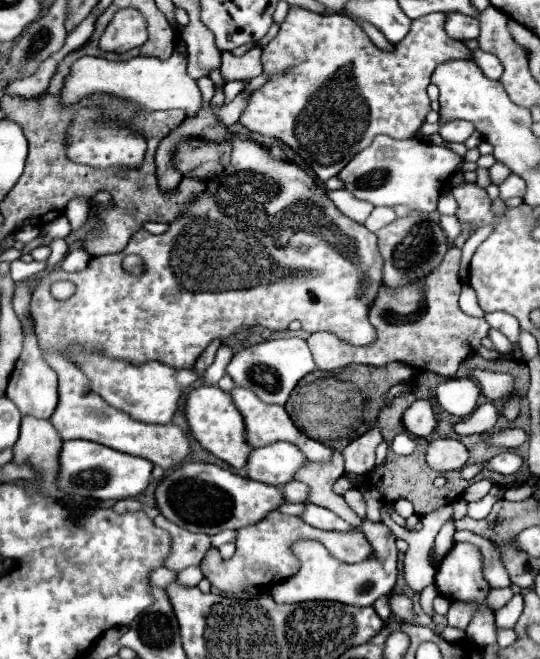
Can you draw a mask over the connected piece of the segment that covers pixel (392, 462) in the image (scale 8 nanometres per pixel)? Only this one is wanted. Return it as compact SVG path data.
M418 438L416 440L416 450L410 456L398 456L392 450L388 450L386 462L382 464L380 470L374 472L374 478L372 478L372 474L366 478L366 486L380 490L382 496L384 496L384 500L398 500L398 498L410 500L414 504L416 516L424 516L424 514L428 514L428 512L432 512L432 510L436 510L436 508L440 508L444 504L454 502L462 494L464 482L462 482L462 478L460 478L458 472L450 472L448 474L448 484L444 488L432 488L432 480L436 476L440 476L440 474L434 472L434 470L430 470L430 466L426 464L426 458L424 458L426 446L428 446L428 440L426 438Z

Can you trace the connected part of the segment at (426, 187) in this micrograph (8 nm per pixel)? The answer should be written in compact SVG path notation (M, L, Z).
M376 136L374 142L358 152L338 174L344 188L358 200L370 202L374 206L398 206L408 204L420 212L434 212L438 206L440 190L458 170L462 156L448 150L444 144L436 146L430 142L394 140L390 136Z

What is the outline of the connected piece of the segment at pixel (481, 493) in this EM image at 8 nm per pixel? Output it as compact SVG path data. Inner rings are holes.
M488 480L472 482L472 484L466 488L466 492L462 494L462 498L464 498L466 502L478 502L478 500L482 500L482 498L488 494L490 488L492 488L492 484L490 484Z

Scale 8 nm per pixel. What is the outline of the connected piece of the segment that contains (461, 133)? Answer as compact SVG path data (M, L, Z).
M450 120L450 122L442 124L438 130L438 134L446 142L466 142L472 132L474 132L474 124L466 122L466 120Z

